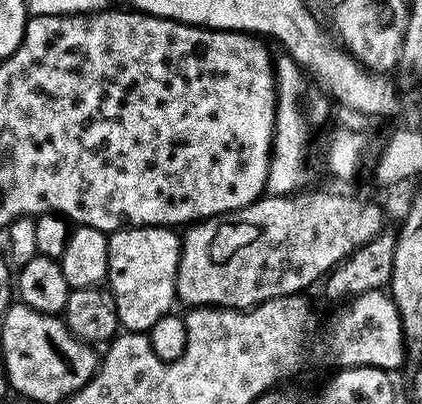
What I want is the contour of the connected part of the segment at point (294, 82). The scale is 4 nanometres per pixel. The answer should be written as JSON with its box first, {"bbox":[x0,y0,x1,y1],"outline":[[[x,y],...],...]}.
{"bbox":[267,54,307,196],"outline":[[[283,54],[275,60],[275,142],[271,147],[272,158],[267,179],[267,192],[273,196],[290,196],[298,193],[307,180],[307,128],[303,80],[305,73],[295,59]]]}

